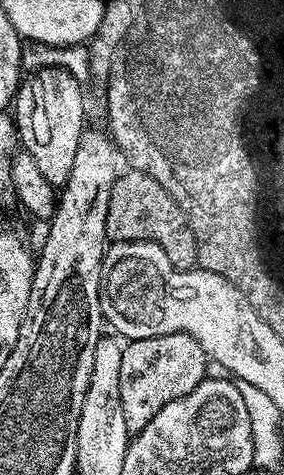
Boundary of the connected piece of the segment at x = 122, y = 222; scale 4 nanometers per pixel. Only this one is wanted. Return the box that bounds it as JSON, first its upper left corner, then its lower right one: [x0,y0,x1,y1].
[108,169,197,270]

